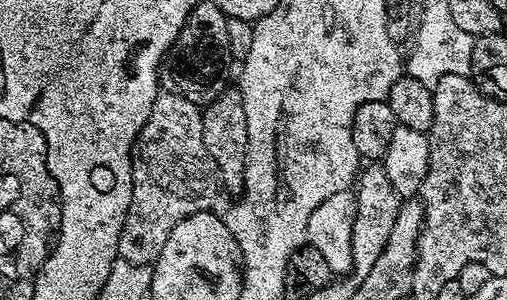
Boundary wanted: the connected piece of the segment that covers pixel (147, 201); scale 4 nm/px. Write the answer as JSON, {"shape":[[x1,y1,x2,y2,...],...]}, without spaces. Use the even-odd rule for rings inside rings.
{"shape":[[164,91,158,92,155,103,151,103,151,115,147,115,147,123,143,123,143,131,137,133,137,139,133,143,133,186,131,187,131,203,127,207,127,215,123,219,123,231,119,231,118,258,127,263,152,266,159,255,159,251,163,251,164,245,167,244,167,238,171,236,171,230,178,223,183,223,183,219,187,219,187,215,207,213,214,208,213,204,217,201,217,185,219,189,217,165,211,159,211,155,207,155,207,147,203,147,203,119,201,118,201,109,195,103,191,103,179,95,171,95]]}

